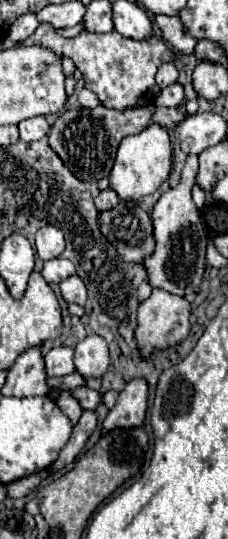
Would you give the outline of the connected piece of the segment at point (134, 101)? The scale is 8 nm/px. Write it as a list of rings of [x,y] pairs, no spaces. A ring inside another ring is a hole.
[[[40,24],[38,30],[24,44],[26,46],[42,44],[42,48],[50,48],[52,52],[58,52],[60,58],[64,56],[70,58],[76,64],[76,68],[82,72],[86,88],[90,88],[106,108],[114,108],[114,110],[152,104],[154,98],[160,94],[160,88],[154,80],[158,66],[168,62],[168,58],[170,60],[176,58],[176,52],[168,50],[168,44],[156,36],[152,36],[150,40],[130,40],[114,30],[108,34],[94,34],[82,30],[74,38],[62,38],[54,32],[50,24]]]

